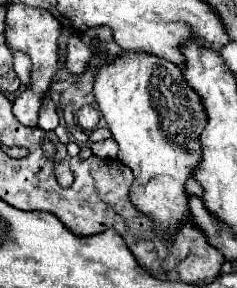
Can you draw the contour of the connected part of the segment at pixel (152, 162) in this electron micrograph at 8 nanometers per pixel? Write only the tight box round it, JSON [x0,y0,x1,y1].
[88,49,206,231]

